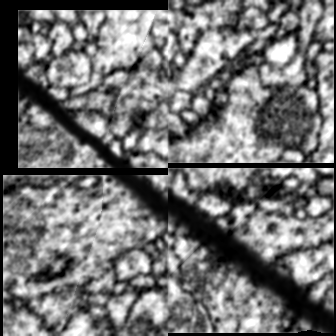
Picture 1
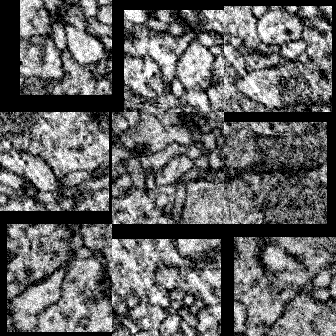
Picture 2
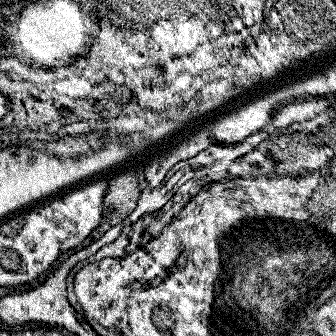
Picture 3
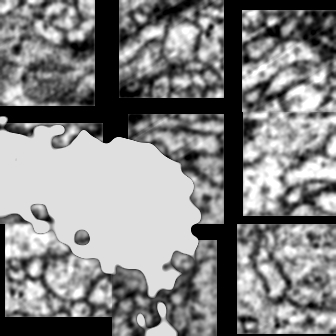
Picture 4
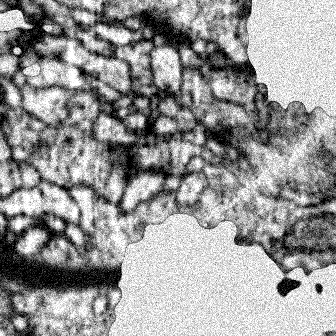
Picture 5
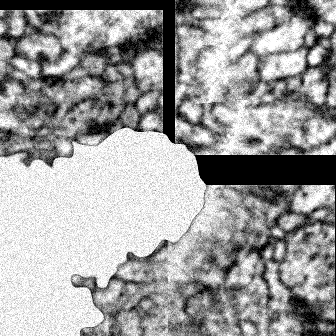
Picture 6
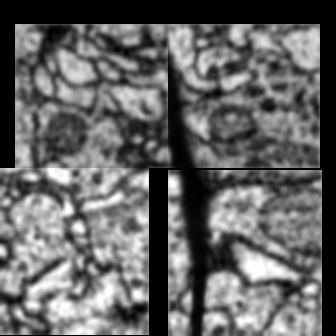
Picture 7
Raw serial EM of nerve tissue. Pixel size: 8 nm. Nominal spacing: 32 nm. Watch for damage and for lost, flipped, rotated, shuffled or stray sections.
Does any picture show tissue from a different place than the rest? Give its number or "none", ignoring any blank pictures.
3

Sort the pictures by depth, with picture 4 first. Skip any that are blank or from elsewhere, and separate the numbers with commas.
4, 5, 6, 7, 2, 1

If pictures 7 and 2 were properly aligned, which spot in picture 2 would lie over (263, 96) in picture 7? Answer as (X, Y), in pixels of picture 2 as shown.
(317, 63)

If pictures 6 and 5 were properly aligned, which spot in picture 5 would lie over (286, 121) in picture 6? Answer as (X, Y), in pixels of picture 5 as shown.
(82, 161)

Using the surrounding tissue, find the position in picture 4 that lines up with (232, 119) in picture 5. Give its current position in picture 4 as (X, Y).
(88, 91)

